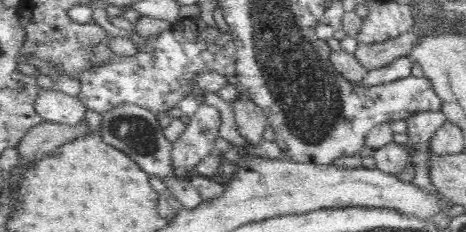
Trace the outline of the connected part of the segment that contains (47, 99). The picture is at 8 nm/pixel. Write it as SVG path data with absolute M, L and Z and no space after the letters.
M43 89L38 94L35 110L47 121L74 124L85 118L87 108L78 97L70 97L61 90Z

